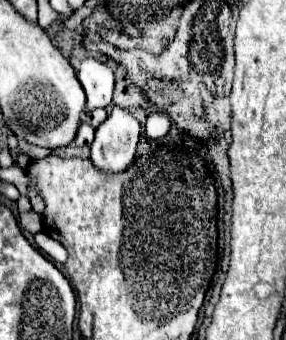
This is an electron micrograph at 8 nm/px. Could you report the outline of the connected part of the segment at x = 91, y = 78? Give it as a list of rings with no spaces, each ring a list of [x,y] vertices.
[[[83,58],[77,70],[77,80],[81,82],[87,94],[87,110],[107,108],[113,100],[115,88],[115,72],[99,62],[97,58]]]

